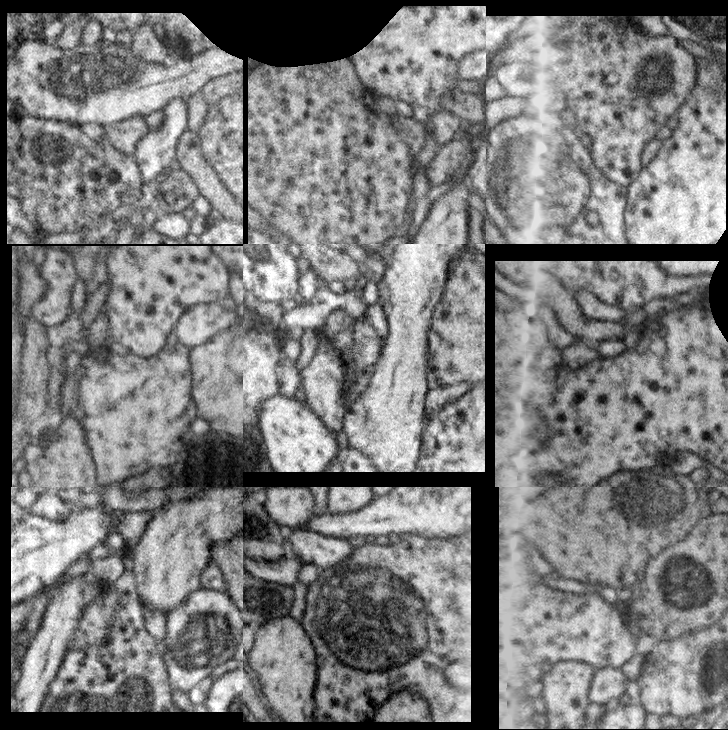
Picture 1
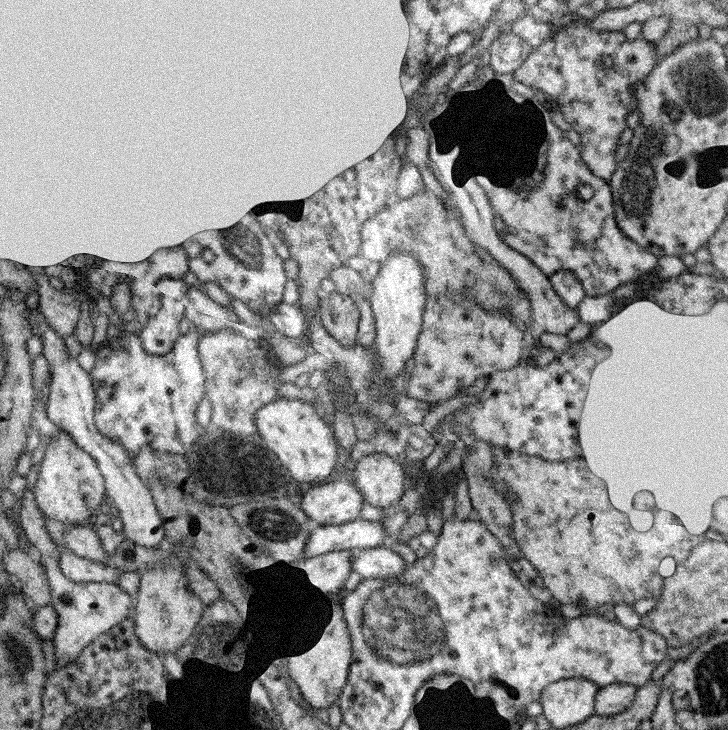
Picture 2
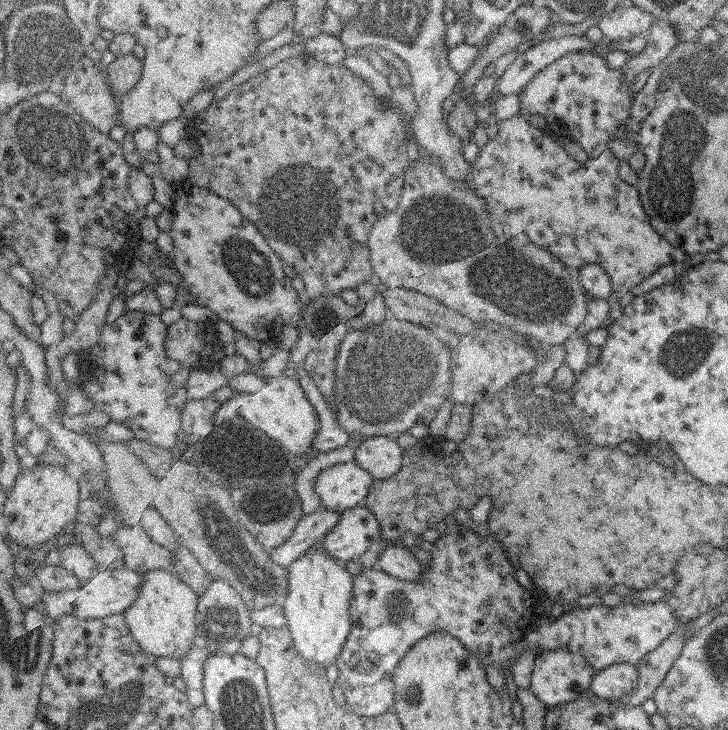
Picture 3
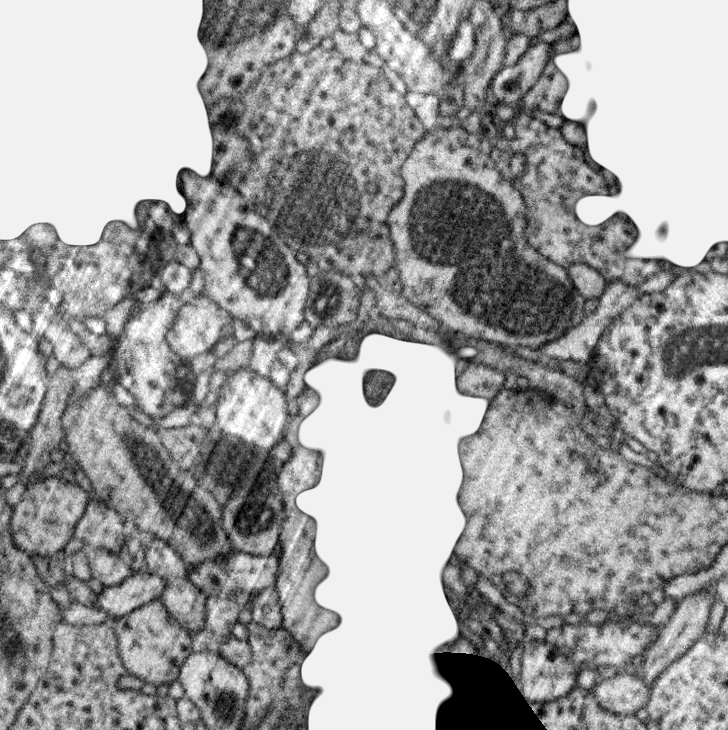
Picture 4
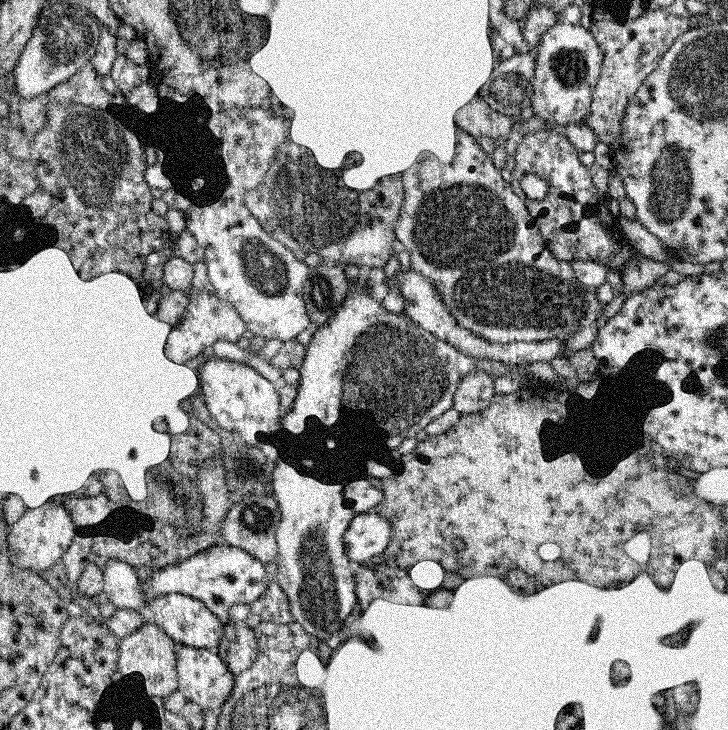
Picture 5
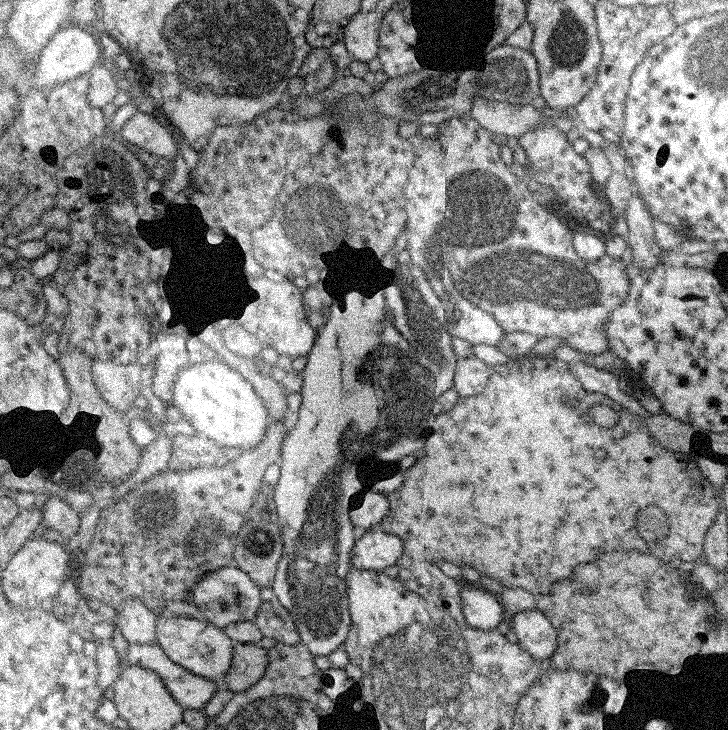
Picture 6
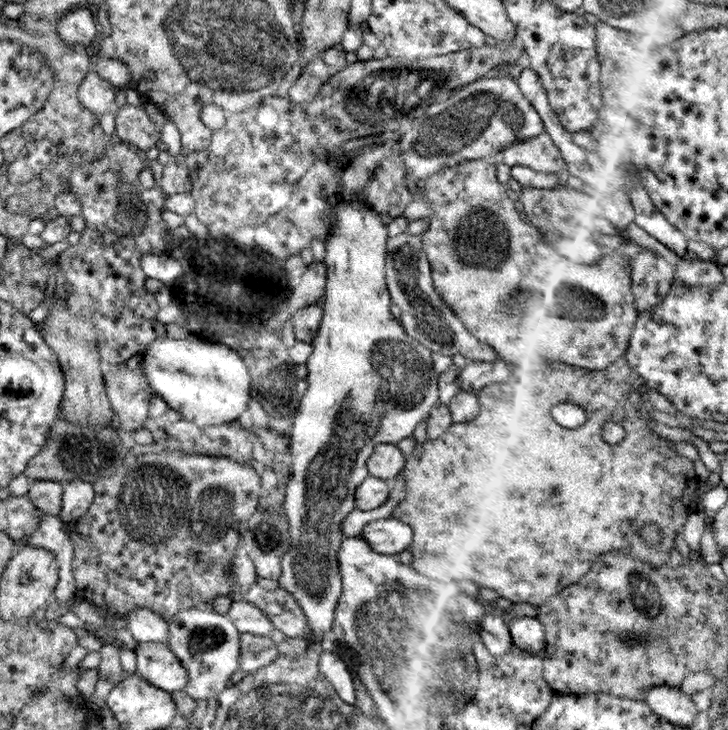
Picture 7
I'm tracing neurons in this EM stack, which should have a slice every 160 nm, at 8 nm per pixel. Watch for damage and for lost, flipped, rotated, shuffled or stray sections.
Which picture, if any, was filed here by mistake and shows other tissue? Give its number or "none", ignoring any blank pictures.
none

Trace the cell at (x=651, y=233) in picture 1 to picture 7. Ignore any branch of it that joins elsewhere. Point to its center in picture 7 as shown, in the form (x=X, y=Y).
(x=722, y=121)

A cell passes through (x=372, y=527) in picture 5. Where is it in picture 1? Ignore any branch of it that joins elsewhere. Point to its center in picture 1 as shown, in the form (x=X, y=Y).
(x=284, y=571)

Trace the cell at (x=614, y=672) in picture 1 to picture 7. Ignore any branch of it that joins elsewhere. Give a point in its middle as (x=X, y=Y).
(x=668, y=702)

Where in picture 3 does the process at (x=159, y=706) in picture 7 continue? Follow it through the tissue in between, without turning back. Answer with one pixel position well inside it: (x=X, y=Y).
(x=164, y=621)

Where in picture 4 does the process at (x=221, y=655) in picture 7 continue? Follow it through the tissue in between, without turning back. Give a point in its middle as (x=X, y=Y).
(x=188, y=605)

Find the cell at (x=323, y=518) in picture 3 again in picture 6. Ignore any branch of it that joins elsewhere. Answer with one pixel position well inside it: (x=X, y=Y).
(x=228, y=596)

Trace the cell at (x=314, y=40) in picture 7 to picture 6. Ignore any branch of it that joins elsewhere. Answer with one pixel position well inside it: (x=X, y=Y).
(x=342, y=2)

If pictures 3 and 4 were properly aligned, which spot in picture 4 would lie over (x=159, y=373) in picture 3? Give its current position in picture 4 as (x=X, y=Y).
(x=171, y=363)

